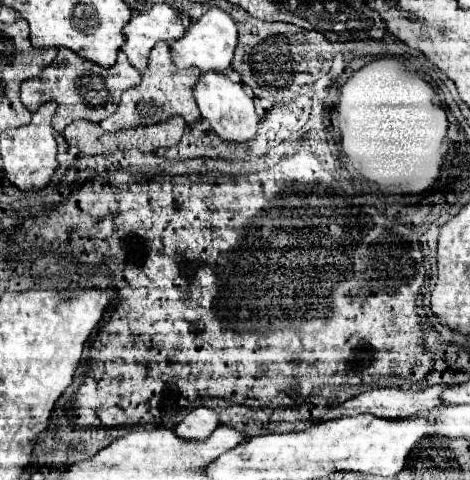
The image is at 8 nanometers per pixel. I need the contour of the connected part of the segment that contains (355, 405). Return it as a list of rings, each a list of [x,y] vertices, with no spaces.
[[[430,386],[426,390],[412,390],[412,388],[372,388],[372,390],[366,390],[362,394],[358,394],[356,398],[350,398],[348,402],[340,404],[340,406],[334,406],[334,408],[328,408],[326,410],[326,420],[328,418],[340,418],[340,416],[354,416],[354,414],[374,414],[374,416],[380,416],[380,418],[412,418],[416,416],[418,412],[422,416],[430,414],[430,410],[434,408],[442,408],[446,406],[440,398],[444,386]]]

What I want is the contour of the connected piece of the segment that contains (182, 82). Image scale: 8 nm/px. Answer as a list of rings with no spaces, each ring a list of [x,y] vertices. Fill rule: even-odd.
[[[156,44],[154,52],[150,54],[148,70],[142,74],[142,84],[130,92],[124,92],[118,104],[118,110],[112,116],[108,116],[100,126],[108,132],[118,132],[124,128],[160,124],[170,120],[172,116],[180,116],[186,120],[188,126],[192,126],[194,122],[202,120],[194,100],[194,92],[192,92],[198,78],[200,78],[198,68],[188,68],[188,70],[176,68],[174,62],[170,60],[170,48],[166,44]]]

